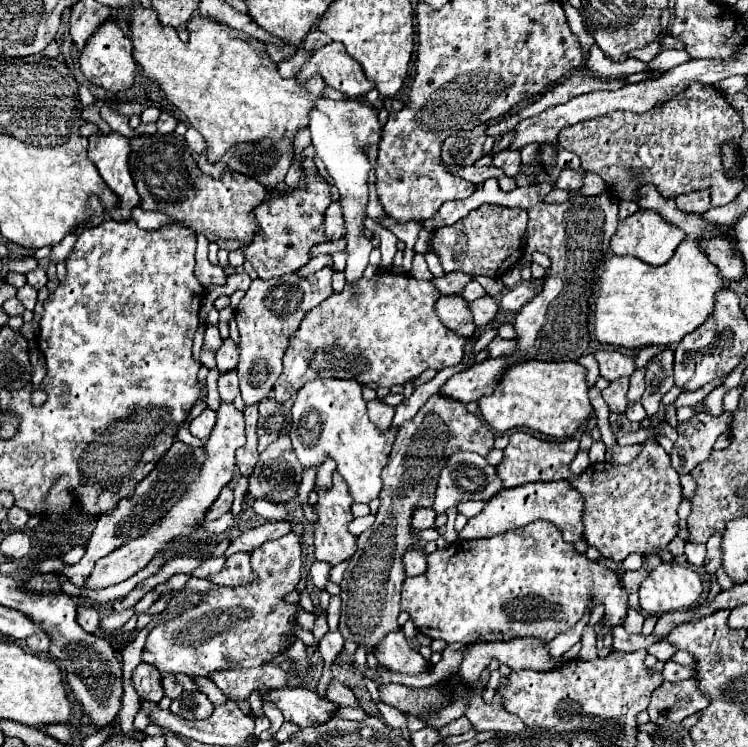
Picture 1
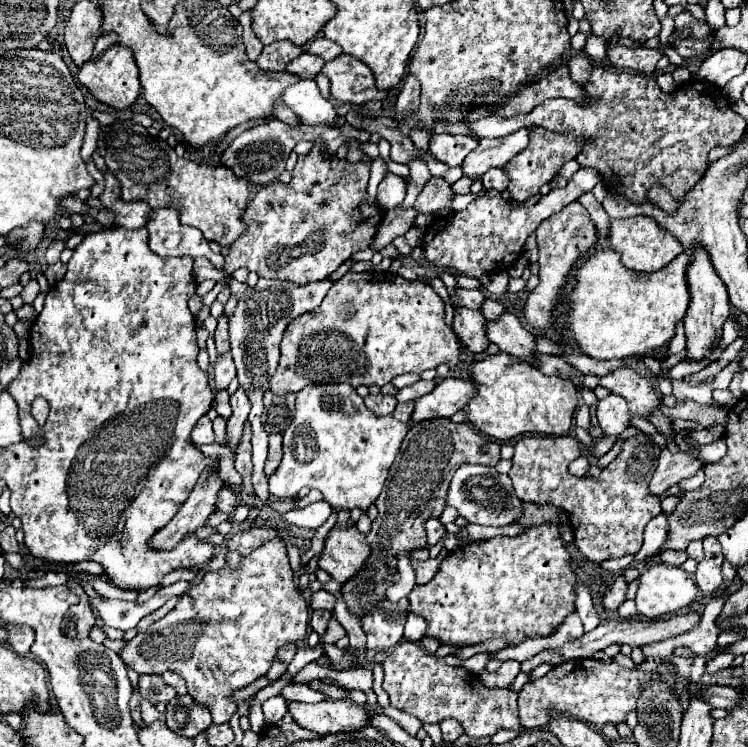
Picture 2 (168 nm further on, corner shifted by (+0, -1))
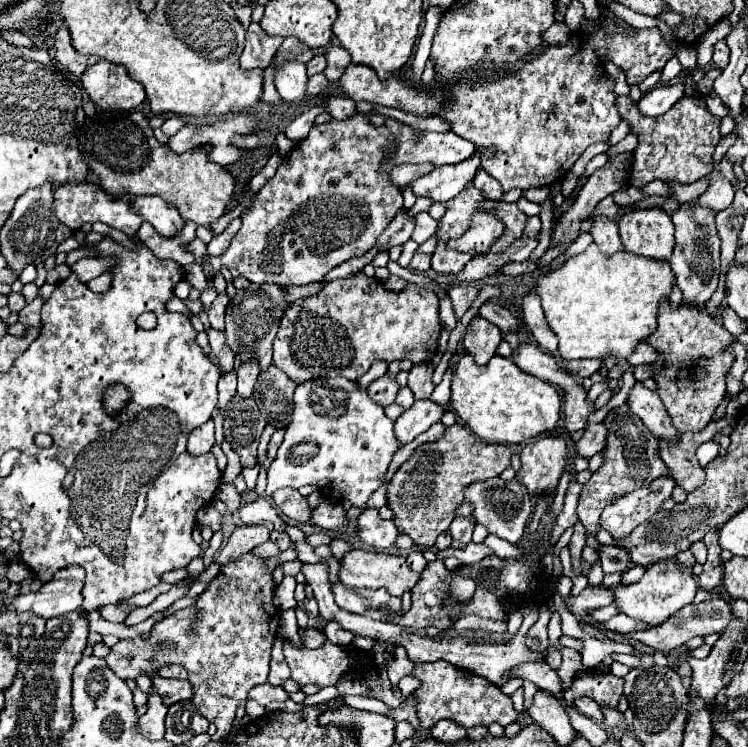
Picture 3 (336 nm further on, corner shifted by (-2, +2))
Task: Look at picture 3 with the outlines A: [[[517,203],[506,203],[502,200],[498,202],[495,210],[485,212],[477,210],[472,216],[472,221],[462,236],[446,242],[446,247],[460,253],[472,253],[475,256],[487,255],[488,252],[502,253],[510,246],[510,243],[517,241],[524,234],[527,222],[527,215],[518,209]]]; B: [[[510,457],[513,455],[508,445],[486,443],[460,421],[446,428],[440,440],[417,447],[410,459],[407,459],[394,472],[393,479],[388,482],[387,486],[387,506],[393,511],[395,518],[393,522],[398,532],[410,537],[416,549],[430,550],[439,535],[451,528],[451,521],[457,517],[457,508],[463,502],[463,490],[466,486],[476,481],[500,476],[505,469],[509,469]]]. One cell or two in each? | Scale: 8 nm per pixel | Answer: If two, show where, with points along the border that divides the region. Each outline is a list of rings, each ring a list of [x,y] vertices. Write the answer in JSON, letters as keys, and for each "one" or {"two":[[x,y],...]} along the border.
{"A":{"two":[[488,213],[495,216],[505,226],[501,235],[490,246],[490,251]]},"B":"one"}

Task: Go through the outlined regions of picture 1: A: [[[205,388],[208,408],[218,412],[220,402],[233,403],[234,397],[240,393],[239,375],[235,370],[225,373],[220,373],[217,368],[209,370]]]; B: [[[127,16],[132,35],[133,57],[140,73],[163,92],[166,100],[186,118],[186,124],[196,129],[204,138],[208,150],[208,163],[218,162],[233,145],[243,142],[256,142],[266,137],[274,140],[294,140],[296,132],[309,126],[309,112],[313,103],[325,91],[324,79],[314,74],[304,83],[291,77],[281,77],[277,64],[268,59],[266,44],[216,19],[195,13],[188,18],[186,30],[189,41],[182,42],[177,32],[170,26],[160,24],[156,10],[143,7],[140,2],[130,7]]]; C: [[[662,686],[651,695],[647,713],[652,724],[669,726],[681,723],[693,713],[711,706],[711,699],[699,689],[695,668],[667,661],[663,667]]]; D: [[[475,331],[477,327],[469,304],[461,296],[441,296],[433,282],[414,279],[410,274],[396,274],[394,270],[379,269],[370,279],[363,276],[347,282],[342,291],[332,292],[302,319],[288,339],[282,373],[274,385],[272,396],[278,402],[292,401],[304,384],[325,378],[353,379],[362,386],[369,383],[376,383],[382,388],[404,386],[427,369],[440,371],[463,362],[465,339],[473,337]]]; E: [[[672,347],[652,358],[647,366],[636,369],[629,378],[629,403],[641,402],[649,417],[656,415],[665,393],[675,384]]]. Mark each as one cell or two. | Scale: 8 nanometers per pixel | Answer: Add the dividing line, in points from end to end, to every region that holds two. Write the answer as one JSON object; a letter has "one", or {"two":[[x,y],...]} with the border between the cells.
{"A":{"two":[[221,373],[216,380],[216,388],[221,401]]},"B":"one","C":{"two":[[694,676],[678,681],[665,680]]},"D":{"two":[[441,296],[434,305],[439,320],[450,330],[465,338]]},"E":{"two":[[647,366],[644,374],[644,390],[640,397],[641,401]]}}

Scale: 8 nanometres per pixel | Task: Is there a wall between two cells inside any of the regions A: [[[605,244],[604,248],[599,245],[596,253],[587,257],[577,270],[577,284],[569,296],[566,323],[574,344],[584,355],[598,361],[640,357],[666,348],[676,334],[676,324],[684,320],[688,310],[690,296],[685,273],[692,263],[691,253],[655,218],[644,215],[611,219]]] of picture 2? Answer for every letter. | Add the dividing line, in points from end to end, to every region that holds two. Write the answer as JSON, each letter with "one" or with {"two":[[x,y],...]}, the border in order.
{"A":{"two":[[605,245],[619,253],[620,261],[626,267],[646,272],[655,271],[685,250]]}}

